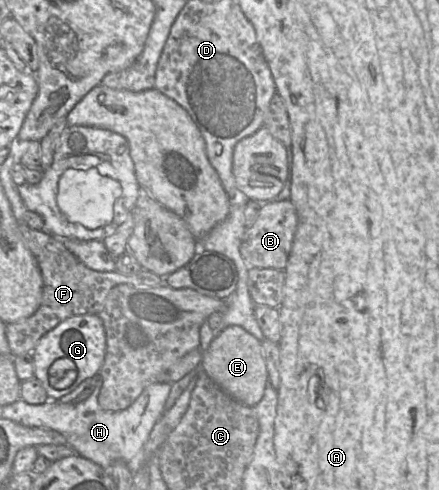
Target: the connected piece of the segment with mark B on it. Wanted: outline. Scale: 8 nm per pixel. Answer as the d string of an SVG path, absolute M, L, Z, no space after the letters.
M290 199L272 200L261 205L256 220L246 228L240 245L240 254L248 268L284 270L292 249L297 225L297 211Z

